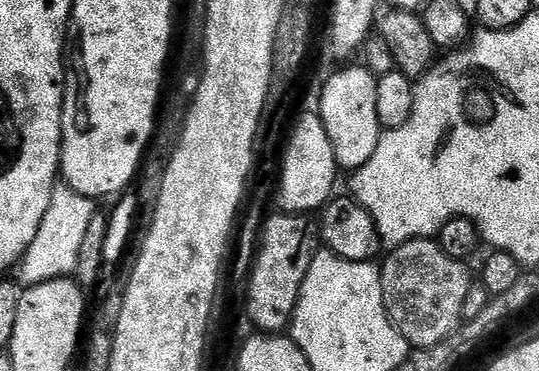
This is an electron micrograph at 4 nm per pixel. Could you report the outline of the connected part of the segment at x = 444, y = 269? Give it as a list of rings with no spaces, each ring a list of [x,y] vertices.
[[[414,238],[405,244],[396,245],[385,264],[380,265],[383,302],[389,321],[403,334],[403,338],[414,349],[434,348],[439,342],[449,339],[457,331],[465,315],[465,303],[471,287],[468,263],[443,254],[443,250],[433,238]]]

